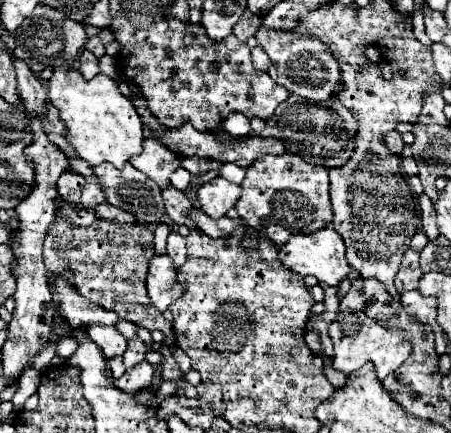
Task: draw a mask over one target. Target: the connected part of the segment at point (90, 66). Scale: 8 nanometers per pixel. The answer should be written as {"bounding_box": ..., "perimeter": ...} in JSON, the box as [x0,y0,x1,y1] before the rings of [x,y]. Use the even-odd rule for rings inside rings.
{"bounding_box":[79,49,99,79],"perimeter":[[[87,49],[79,57],[79,71],[83,73],[85,79],[93,79],[99,73],[99,61],[97,61],[97,57],[93,57],[91,53],[87,53]]]}

